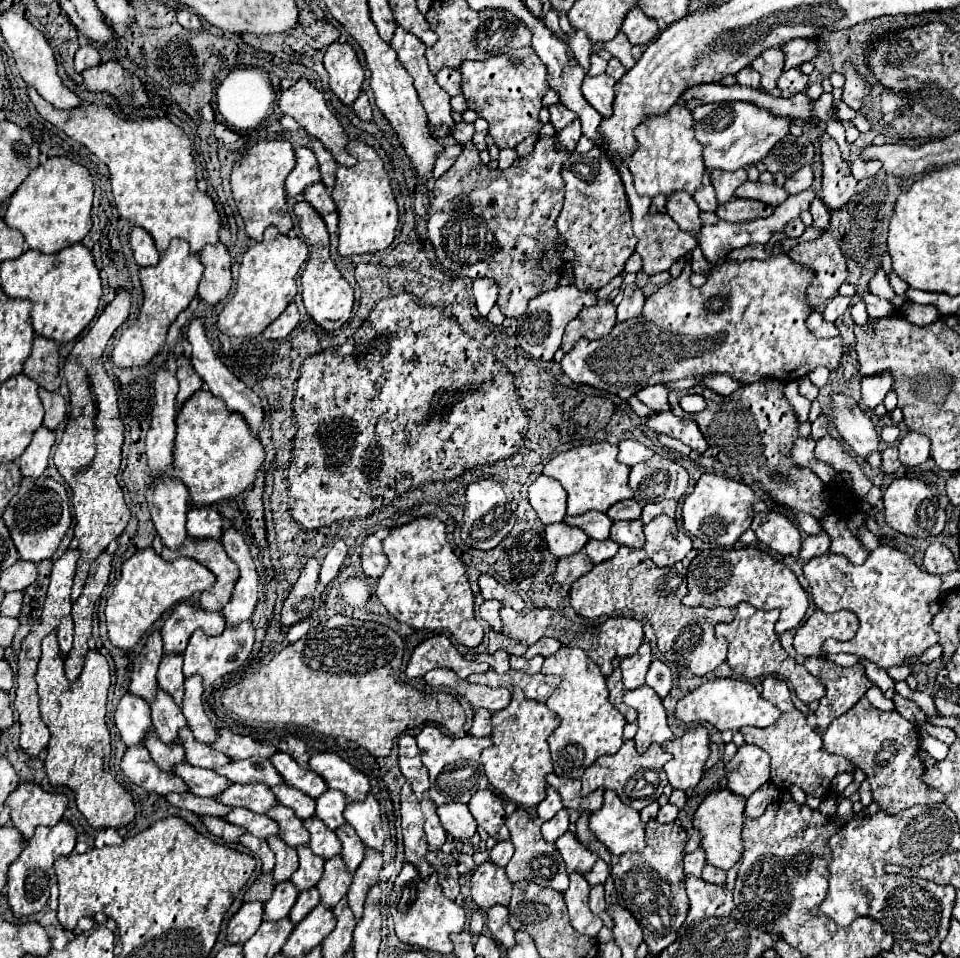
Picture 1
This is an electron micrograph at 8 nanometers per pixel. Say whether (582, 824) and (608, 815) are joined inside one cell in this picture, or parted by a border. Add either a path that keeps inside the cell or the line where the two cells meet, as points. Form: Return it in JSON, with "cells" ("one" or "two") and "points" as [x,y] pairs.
{"cells":"two","points":[[591,813],[589,826],[593,834],[609,849],[609,852],[615,858]]}

